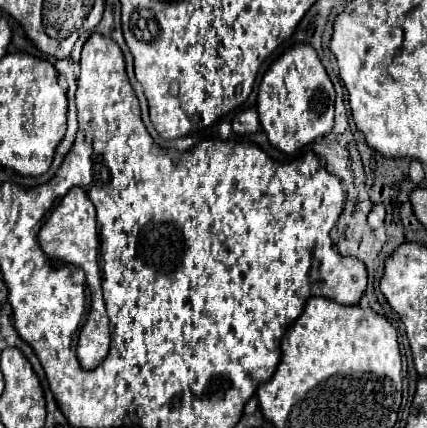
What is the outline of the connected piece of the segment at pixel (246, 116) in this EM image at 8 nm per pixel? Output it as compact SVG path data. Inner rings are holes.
M255 108L241 111L231 122L233 131L240 135L252 134L260 129L258 113Z

